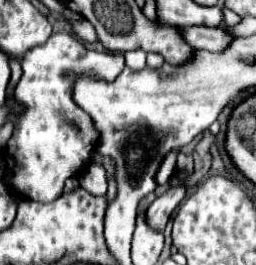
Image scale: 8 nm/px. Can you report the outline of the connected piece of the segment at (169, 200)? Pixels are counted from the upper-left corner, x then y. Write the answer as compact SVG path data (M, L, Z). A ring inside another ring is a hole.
M176 185L166 189L160 197L154 199L154 203L148 207L148 223L154 229L164 231L166 221L170 219L172 211L180 205L180 201L186 197L186 187L184 185Z

